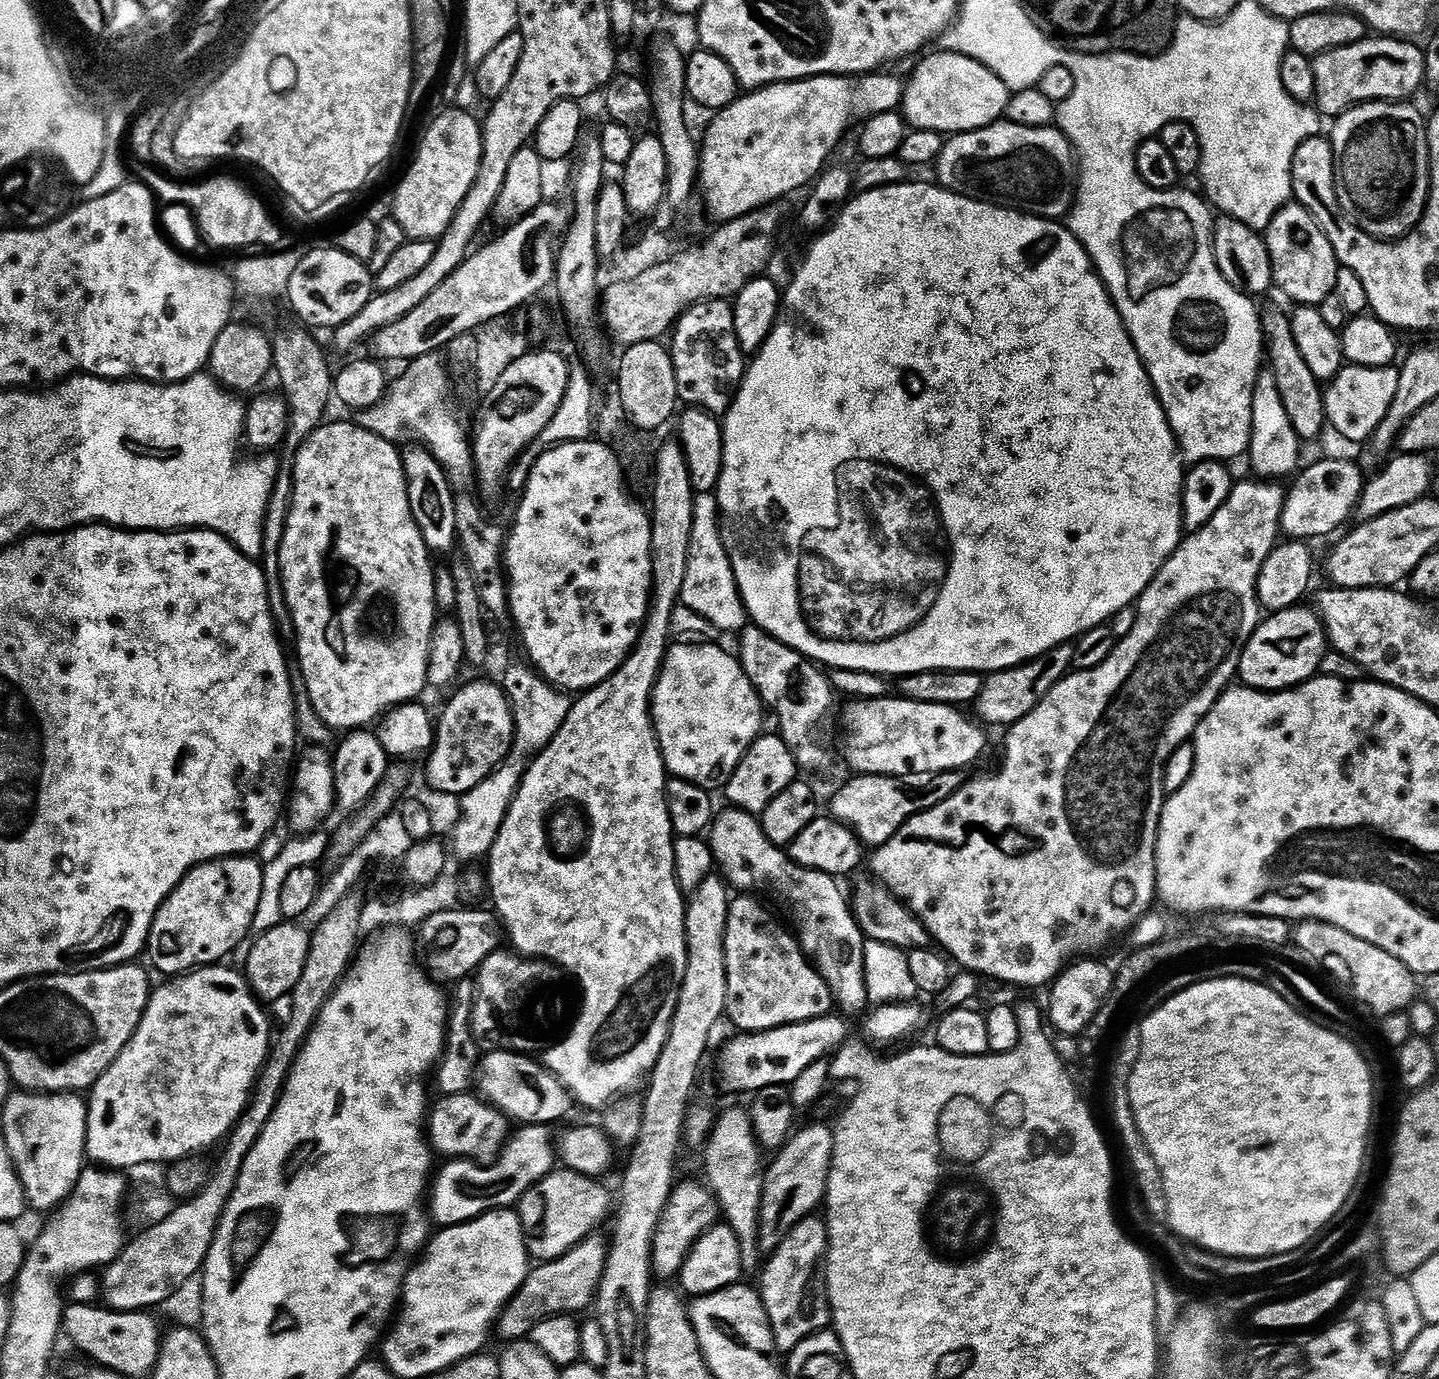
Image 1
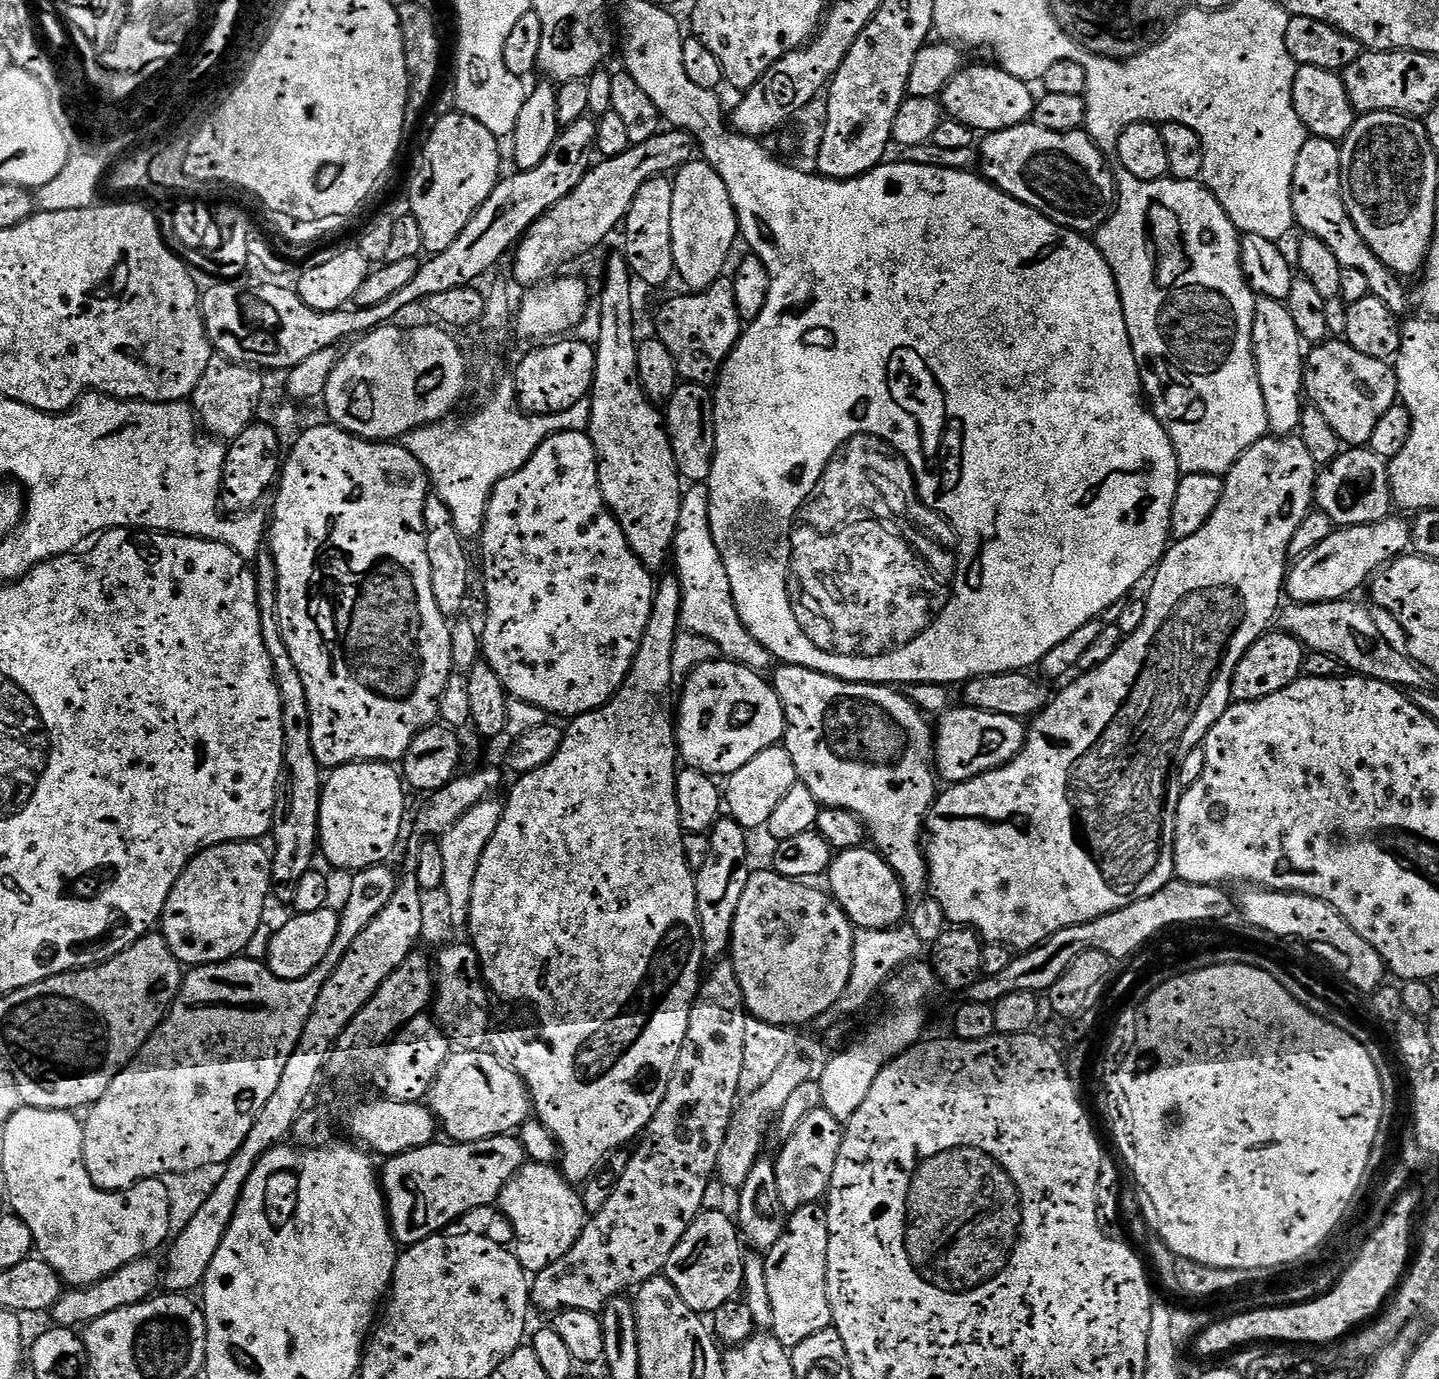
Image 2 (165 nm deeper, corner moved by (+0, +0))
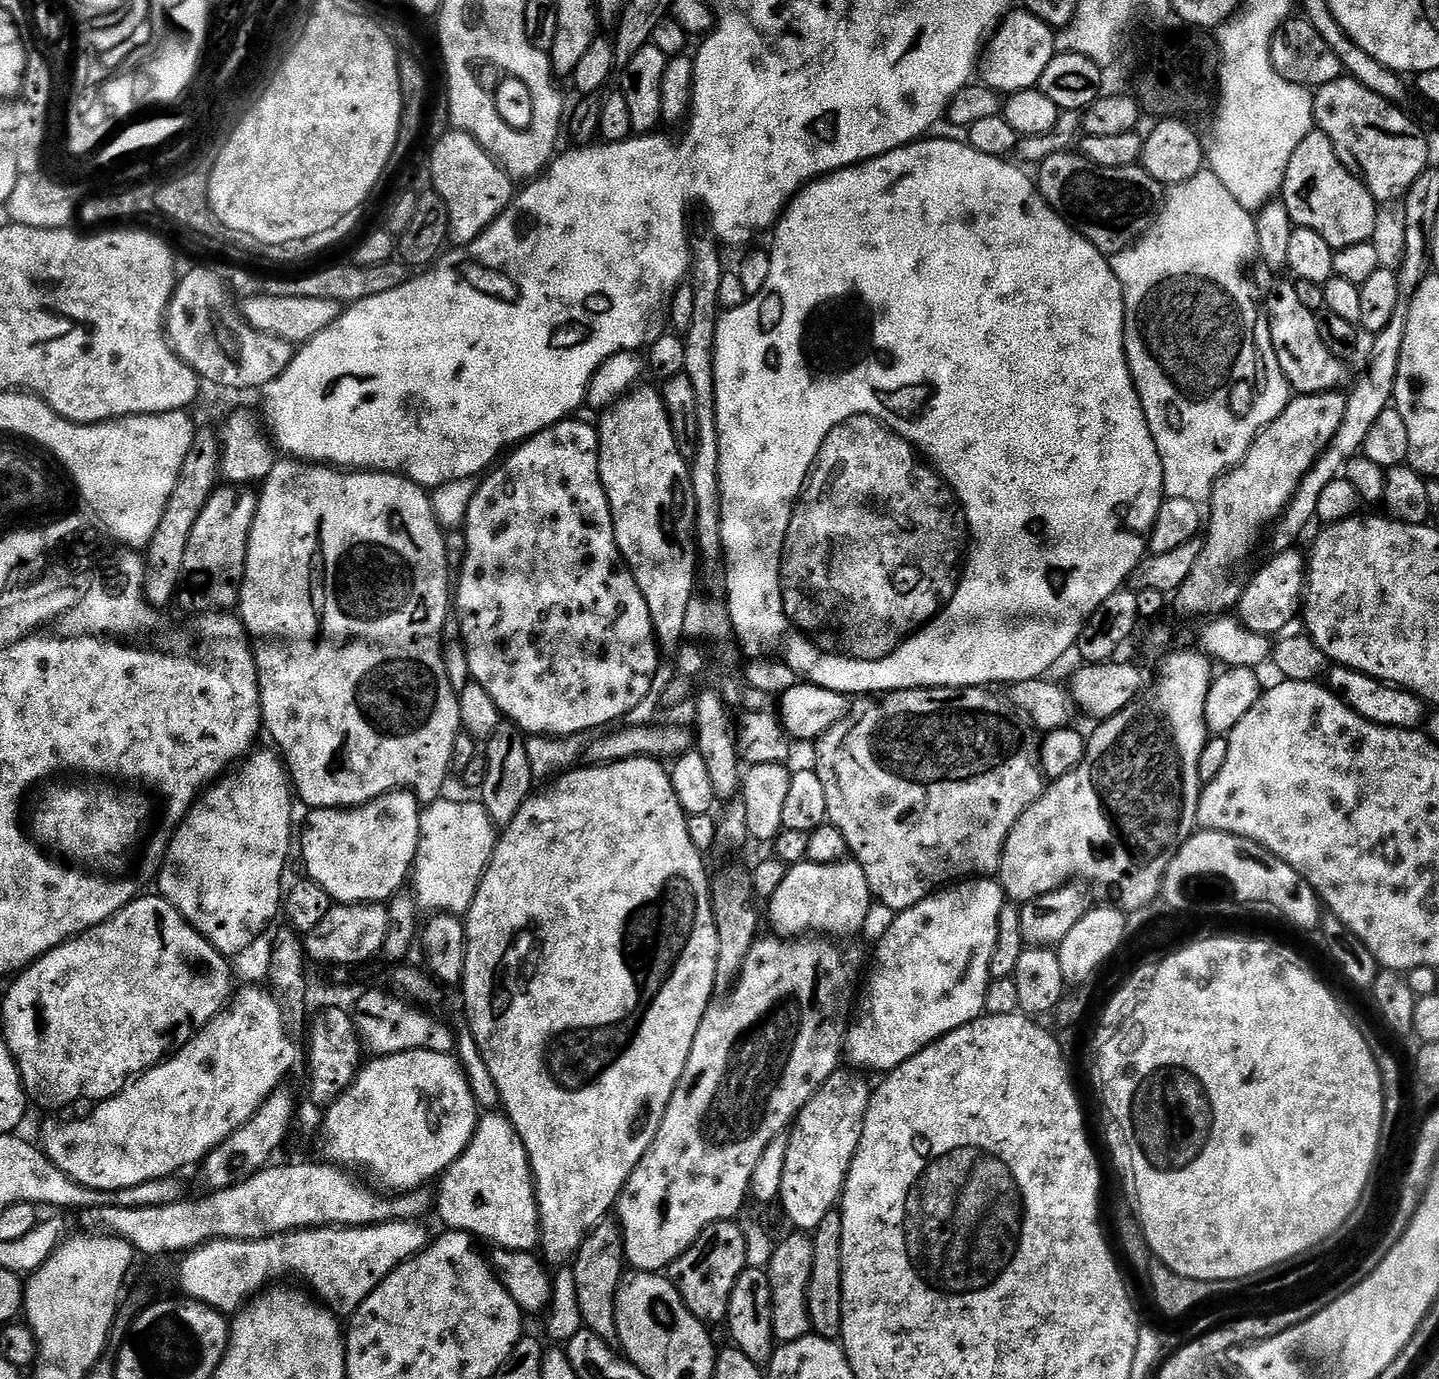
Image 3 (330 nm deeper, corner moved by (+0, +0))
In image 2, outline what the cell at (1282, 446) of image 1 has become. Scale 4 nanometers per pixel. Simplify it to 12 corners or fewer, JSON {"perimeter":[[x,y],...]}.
{"perimeter":[[1257,299],[1252,345],[1268,432],[1300,423],[1306,344],[1285,301]]}

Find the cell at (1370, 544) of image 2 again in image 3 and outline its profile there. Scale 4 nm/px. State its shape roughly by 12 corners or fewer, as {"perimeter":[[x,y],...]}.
{"perimeter":[[1280,552],[1243,585],[1238,619],[1272,638],[1302,612],[1306,556]]}

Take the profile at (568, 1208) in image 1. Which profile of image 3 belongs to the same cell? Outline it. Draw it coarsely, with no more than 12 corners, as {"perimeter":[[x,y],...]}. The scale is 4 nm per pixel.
{"perimeter":[[481,1115],[443,1173],[445,1229],[496,1248],[540,1244],[528,1152]]}

